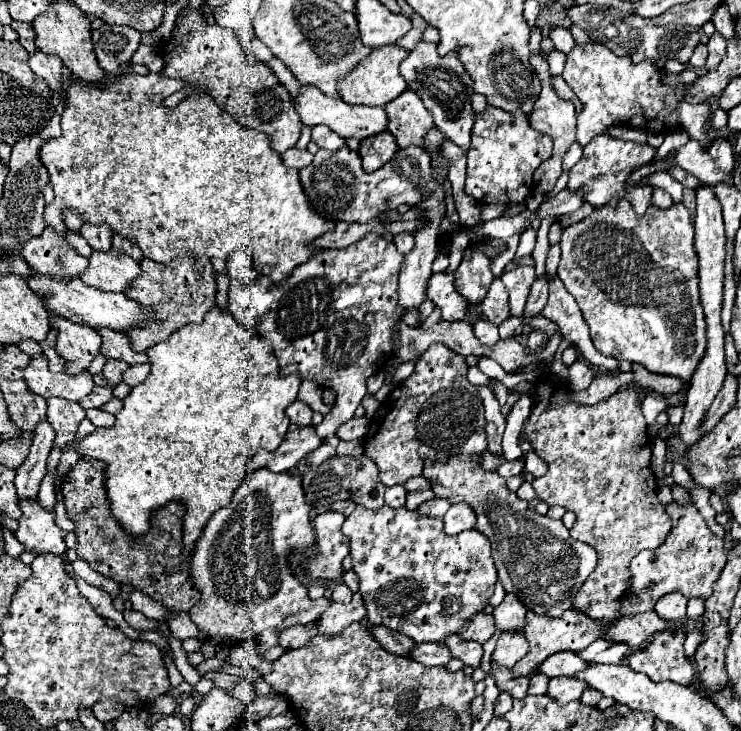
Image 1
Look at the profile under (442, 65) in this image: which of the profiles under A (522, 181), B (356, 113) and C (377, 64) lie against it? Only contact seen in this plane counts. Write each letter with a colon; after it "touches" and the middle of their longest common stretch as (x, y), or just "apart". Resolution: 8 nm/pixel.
A: touches (470, 132)
B: apart
C: touches (401, 74)

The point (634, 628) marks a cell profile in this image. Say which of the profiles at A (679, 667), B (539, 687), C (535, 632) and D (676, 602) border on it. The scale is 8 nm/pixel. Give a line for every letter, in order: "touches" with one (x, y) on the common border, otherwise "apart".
A: touches (650, 639)
B: apart
C: touches (606, 629)
D: touches (661, 616)

